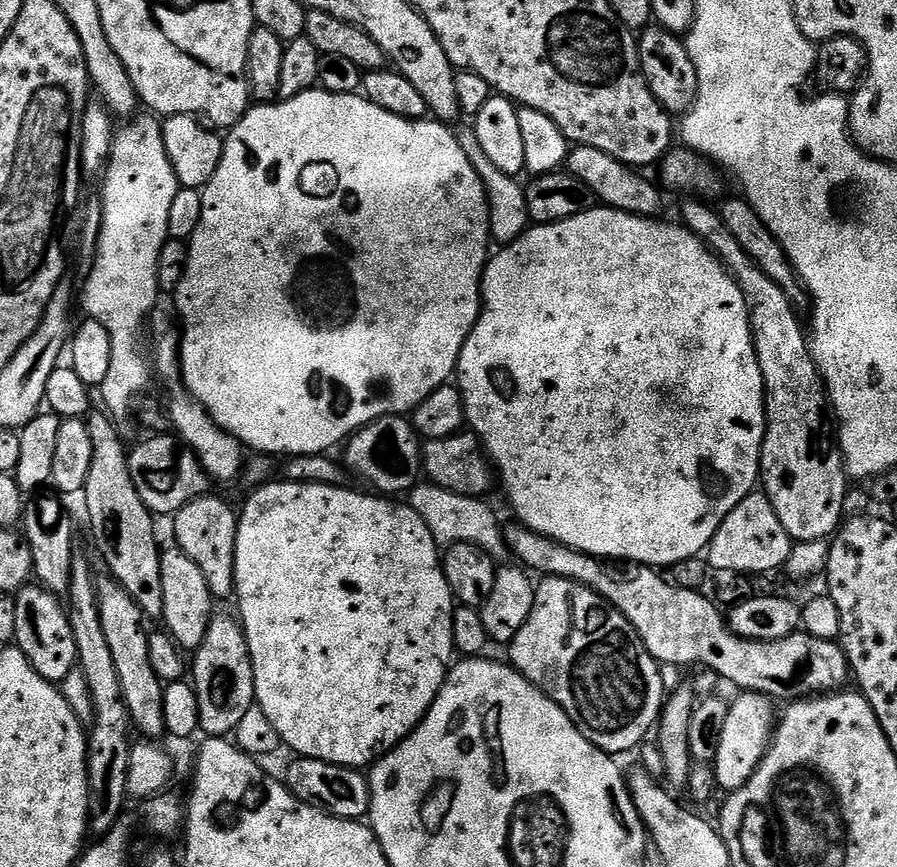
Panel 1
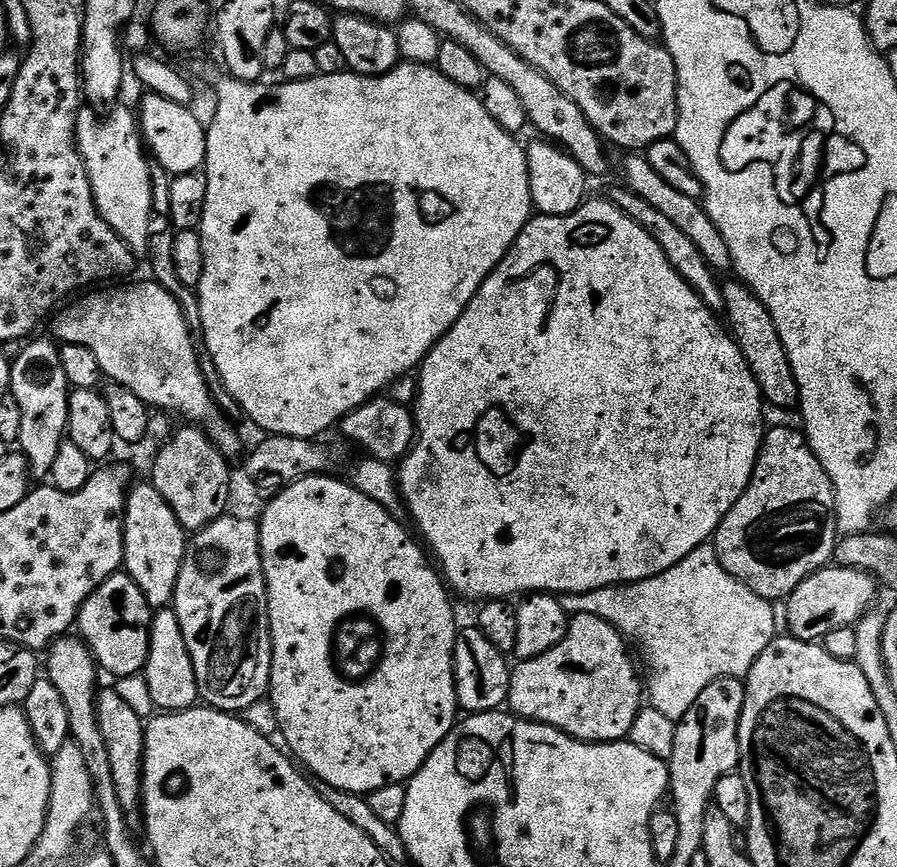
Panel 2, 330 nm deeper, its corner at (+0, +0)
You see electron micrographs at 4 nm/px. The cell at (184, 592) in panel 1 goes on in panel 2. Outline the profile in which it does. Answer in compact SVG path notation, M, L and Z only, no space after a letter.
M151 482L131 485L124 504L124 563L128 577L137 583L152 610L167 608L176 599L176 583L182 570L188 540L174 510Z

